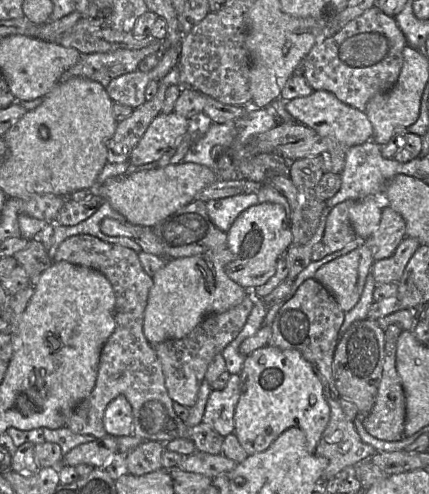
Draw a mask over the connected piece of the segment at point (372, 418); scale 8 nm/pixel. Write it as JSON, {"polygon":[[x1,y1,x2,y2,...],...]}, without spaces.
{"polygon":[[390,325,384,331,384,364,382,377,378,386,375,404,371,412,362,418,366,431,373,437,395,442,404,438,406,419,406,401,401,378,396,369,397,340,403,330,397,325]]}

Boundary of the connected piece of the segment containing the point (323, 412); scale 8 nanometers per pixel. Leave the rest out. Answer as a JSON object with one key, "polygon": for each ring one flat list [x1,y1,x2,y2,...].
{"polygon":[[271,346,259,348,246,357,240,379,234,434,249,456,267,450,283,432,293,427,305,432,307,450,315,453,330,420,330,407,321,381,299,351]]}

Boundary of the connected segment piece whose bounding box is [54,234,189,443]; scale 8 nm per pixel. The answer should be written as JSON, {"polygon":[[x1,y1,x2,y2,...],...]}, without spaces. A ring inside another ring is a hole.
{"polygon":[[78,234,59,245,54,262,60,261,99,271,111,283,115,295,115,329,102,348,95,387,72,411,66,427,75,434,102,439,107,435,103,423,107,405,118,396,124,396,132,407,134,436,160,443,188,439,189,427,174,411,161,363,143,332,144,312,153,279,144,271,138,254,95,236]]}

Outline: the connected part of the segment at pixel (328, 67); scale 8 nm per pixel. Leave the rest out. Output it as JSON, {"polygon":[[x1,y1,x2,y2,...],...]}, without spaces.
{"polygon":[[373,6,334,35,319,39,305,57,304,77,313,90,331,92,343,103,364,112,374,95,390,90,397,82,405,46,406,37,395,17]]}

